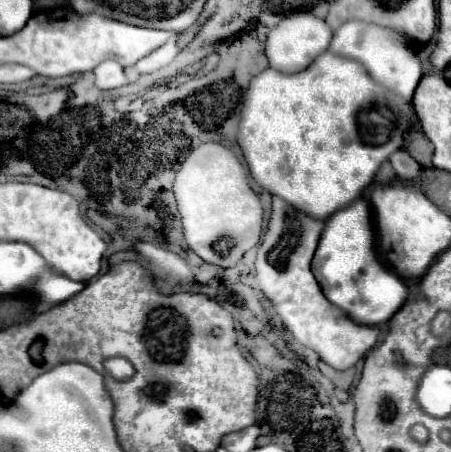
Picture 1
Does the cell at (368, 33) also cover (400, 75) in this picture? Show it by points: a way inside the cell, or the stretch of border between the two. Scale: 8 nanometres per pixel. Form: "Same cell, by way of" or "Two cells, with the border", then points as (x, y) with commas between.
Same cell, by way of (391, 77)

